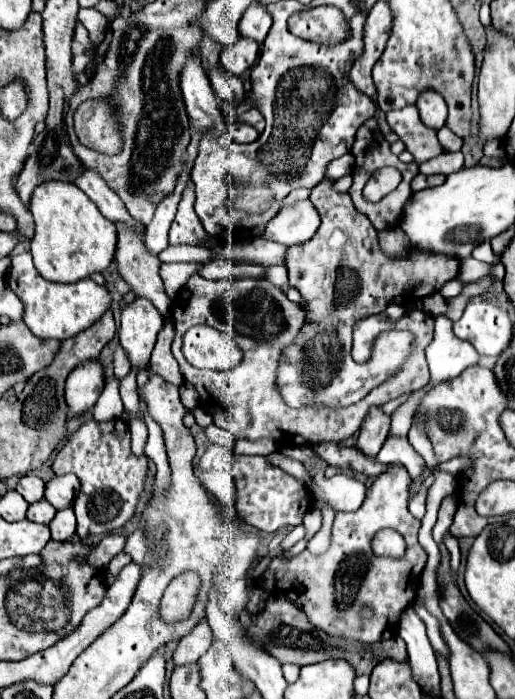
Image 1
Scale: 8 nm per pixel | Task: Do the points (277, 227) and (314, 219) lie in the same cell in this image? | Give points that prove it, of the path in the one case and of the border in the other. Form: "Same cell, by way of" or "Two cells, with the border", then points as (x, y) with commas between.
Same cell, by way of (301, 227)

